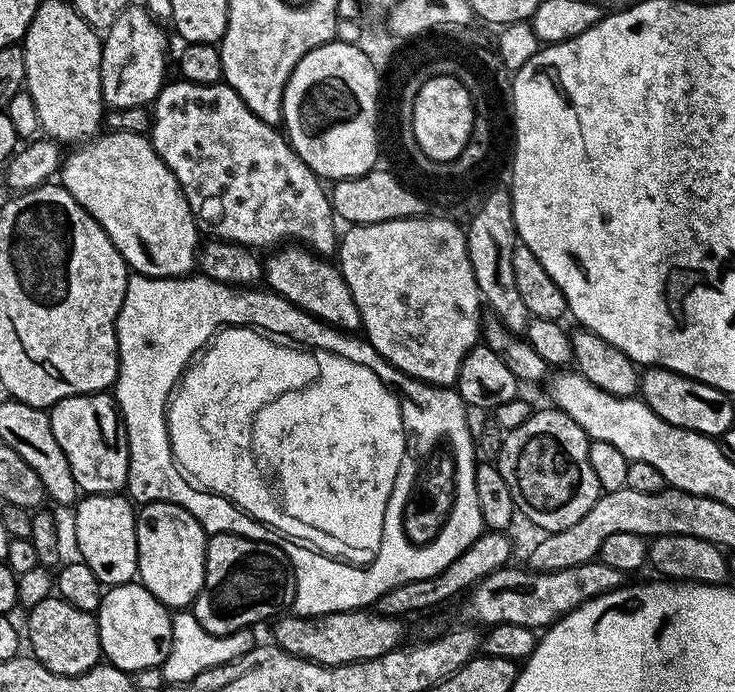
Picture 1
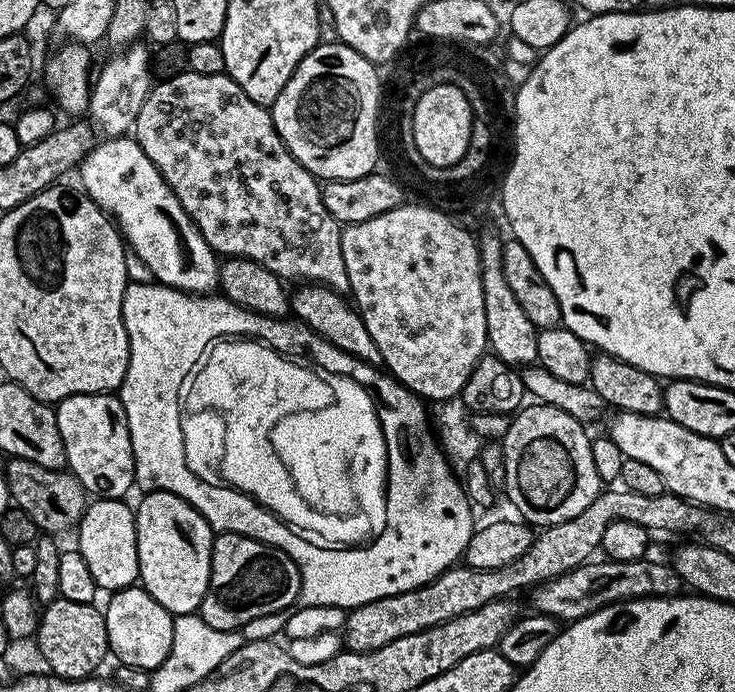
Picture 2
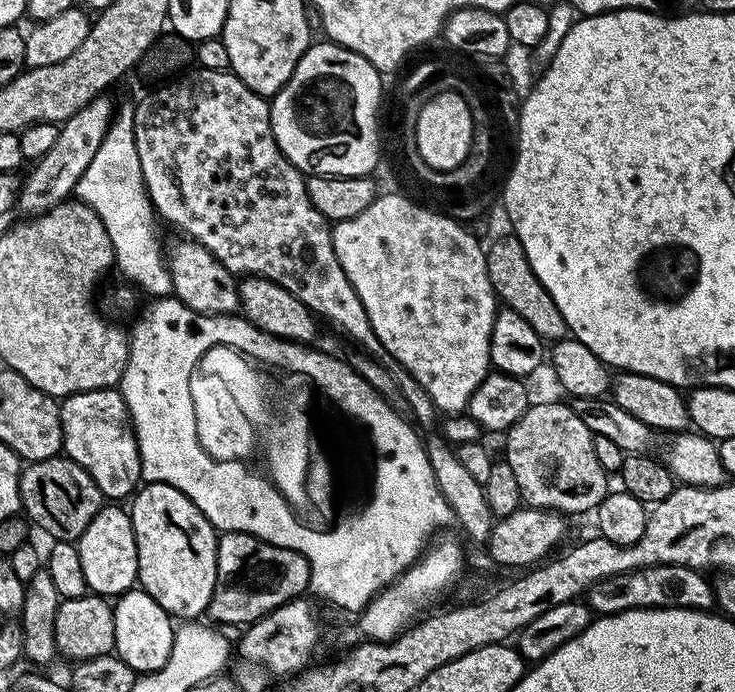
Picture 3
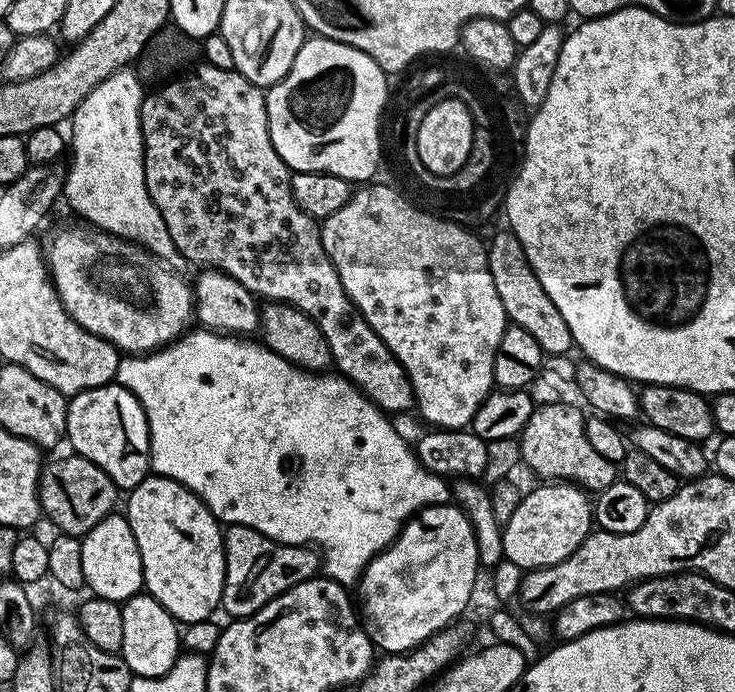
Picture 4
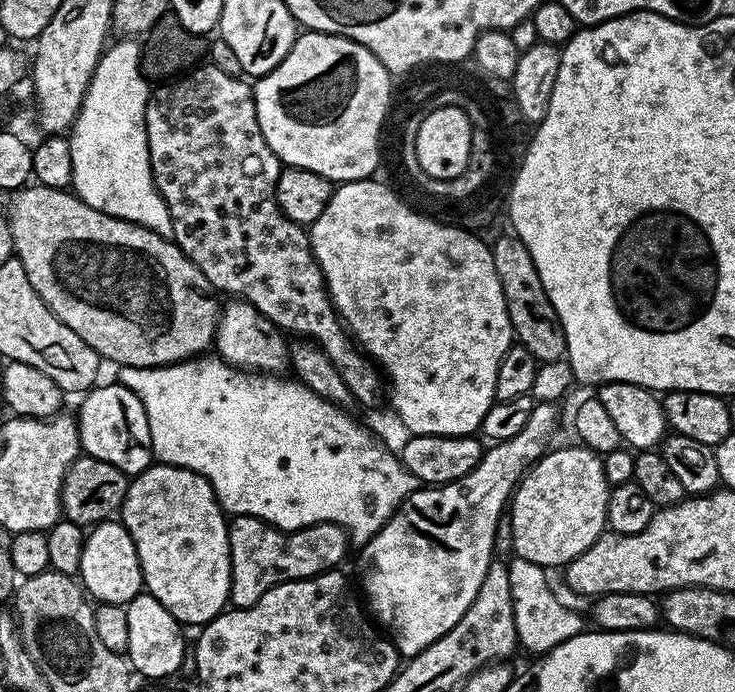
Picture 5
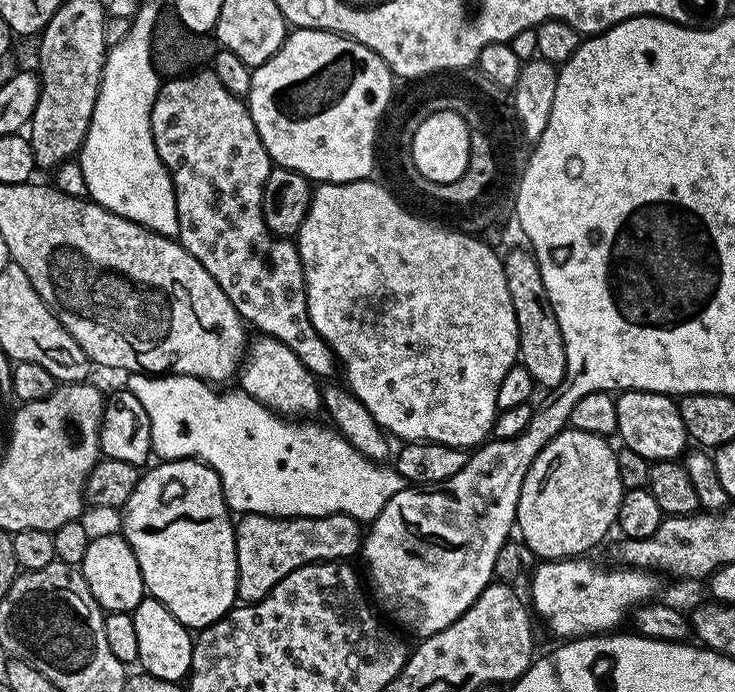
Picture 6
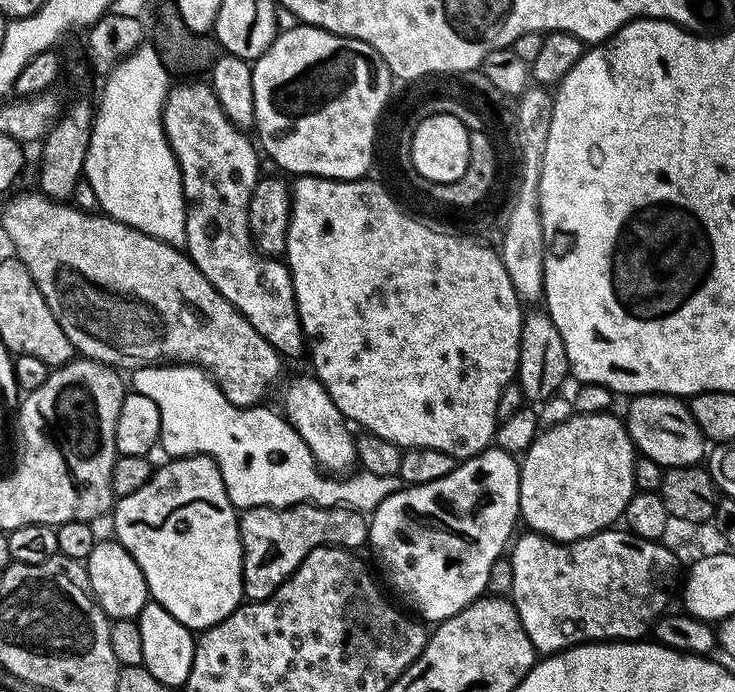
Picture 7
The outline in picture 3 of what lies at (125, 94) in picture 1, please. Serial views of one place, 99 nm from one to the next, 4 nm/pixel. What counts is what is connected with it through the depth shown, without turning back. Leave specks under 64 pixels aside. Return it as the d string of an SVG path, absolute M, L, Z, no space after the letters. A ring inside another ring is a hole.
M101 94L95 100L82 106L78 114L60 125L58 142L42 159L31 165L32 173L23 177L18 197L19 211L24 211L25 217L41 216L44 212L63 204L75 193L78 178L86 174L86 166L94 162L94 154L98 154L98 146L102 146L102 138L106 138L108 127L114 119L114 107L108 101L107 95Z

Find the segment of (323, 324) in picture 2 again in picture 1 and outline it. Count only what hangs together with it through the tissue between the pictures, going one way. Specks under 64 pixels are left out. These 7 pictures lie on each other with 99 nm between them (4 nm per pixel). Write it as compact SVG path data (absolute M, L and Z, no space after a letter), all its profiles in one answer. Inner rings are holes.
M280 246L269 256L272 257L264 260L264 280L271 291L332 328L349 334L360 328L358 306L354 306L350 286L346 286L344 276L331 259L317 256L303 246Z

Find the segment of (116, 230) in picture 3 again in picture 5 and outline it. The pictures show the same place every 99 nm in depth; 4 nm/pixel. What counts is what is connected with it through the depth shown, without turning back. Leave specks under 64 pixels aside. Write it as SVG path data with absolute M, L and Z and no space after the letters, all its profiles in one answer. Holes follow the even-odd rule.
M132 38L117 41L113 48L112 45L105 47L80 113L70 129L70 158L74 161L71 191L86 206L102 210L102 214L134 222L159 236L171 237L170 210L166 210L166 202L158 194L150 166L146 134L150 84L140 70L141 45Z

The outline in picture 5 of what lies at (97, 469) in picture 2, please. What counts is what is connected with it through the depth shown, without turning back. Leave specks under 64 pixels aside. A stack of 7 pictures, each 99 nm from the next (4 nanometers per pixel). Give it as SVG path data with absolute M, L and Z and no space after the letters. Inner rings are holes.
M102 384L93 387L80 404L78 423L81 449L102 462L110 462L110 466L118 466L118 470L122 470L129 478L135 478L154 463L146 410L140 399L124 384Z

